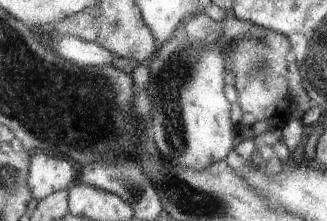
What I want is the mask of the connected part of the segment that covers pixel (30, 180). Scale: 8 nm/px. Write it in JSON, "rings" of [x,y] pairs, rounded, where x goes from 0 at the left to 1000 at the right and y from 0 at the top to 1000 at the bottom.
{"rings":[[[95,706],[80,774],[80,833],[95,891],[119,910],[156,869],[211,851],[239,801],[239,760],[217,742],[223,738],[180,706]]]}

